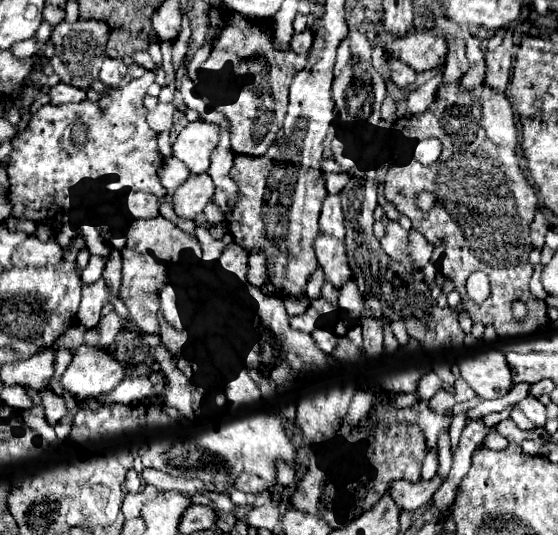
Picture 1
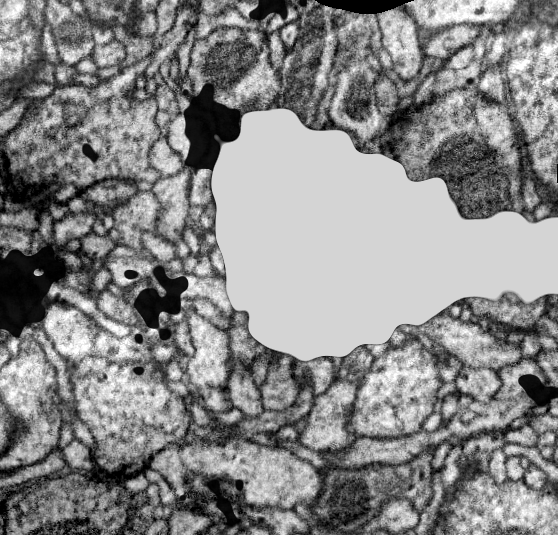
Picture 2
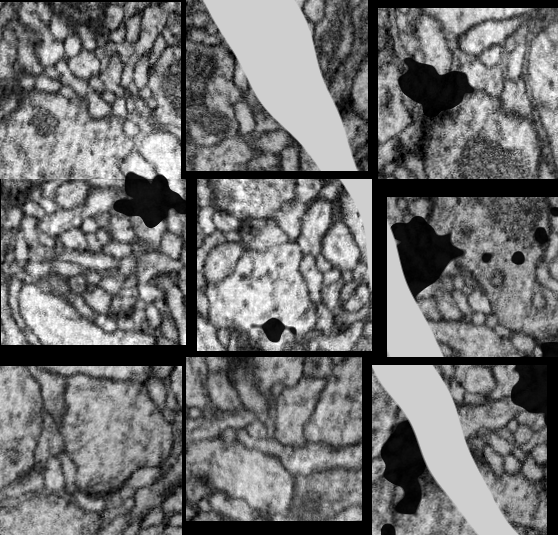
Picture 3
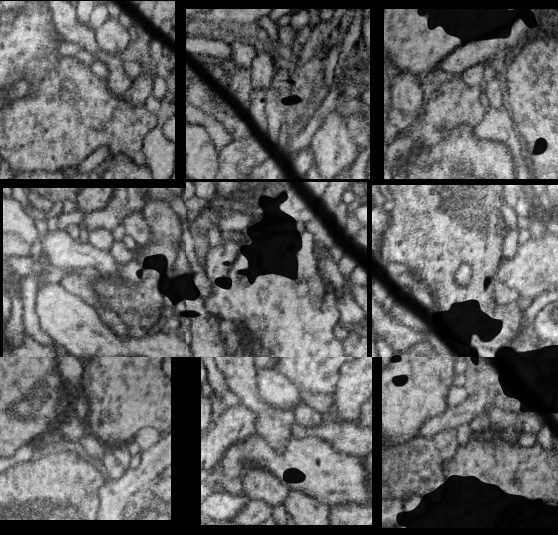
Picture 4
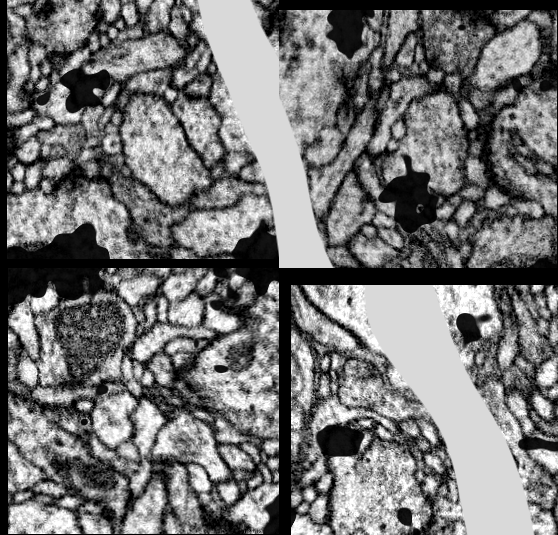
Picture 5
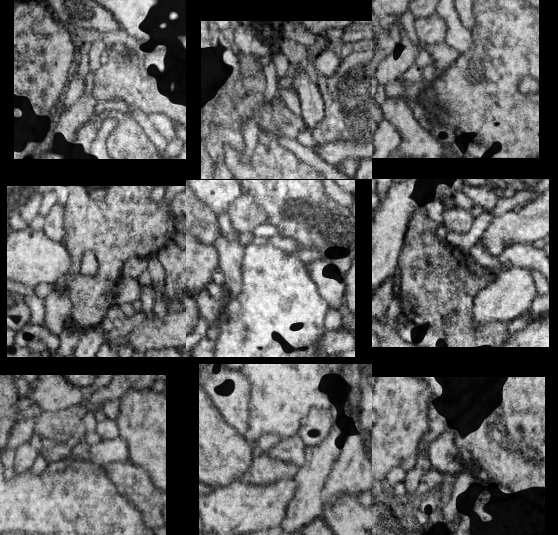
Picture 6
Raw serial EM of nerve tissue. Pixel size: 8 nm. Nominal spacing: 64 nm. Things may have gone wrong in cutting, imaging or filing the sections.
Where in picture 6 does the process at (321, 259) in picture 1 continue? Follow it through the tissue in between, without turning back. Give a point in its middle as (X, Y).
(192, 263)

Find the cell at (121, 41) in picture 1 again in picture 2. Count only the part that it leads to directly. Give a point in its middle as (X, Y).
(106, 2)

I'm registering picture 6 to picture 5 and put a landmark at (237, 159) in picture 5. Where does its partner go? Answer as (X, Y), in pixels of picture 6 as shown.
(271, 433)

